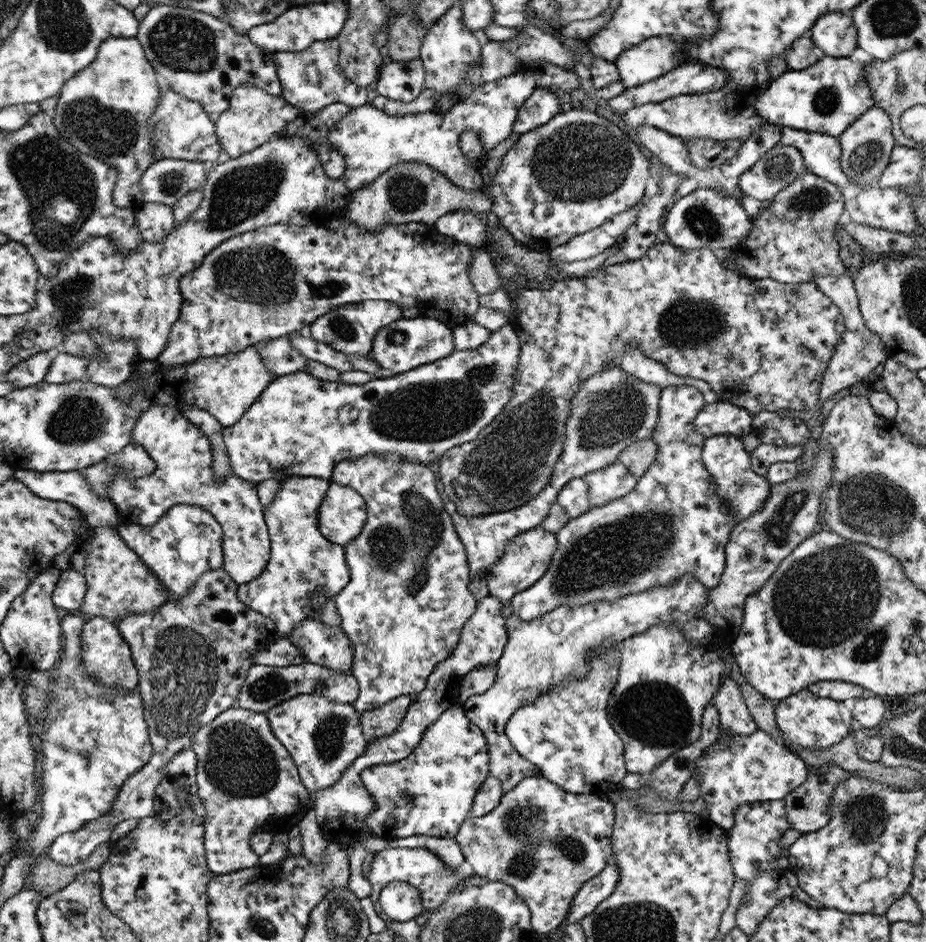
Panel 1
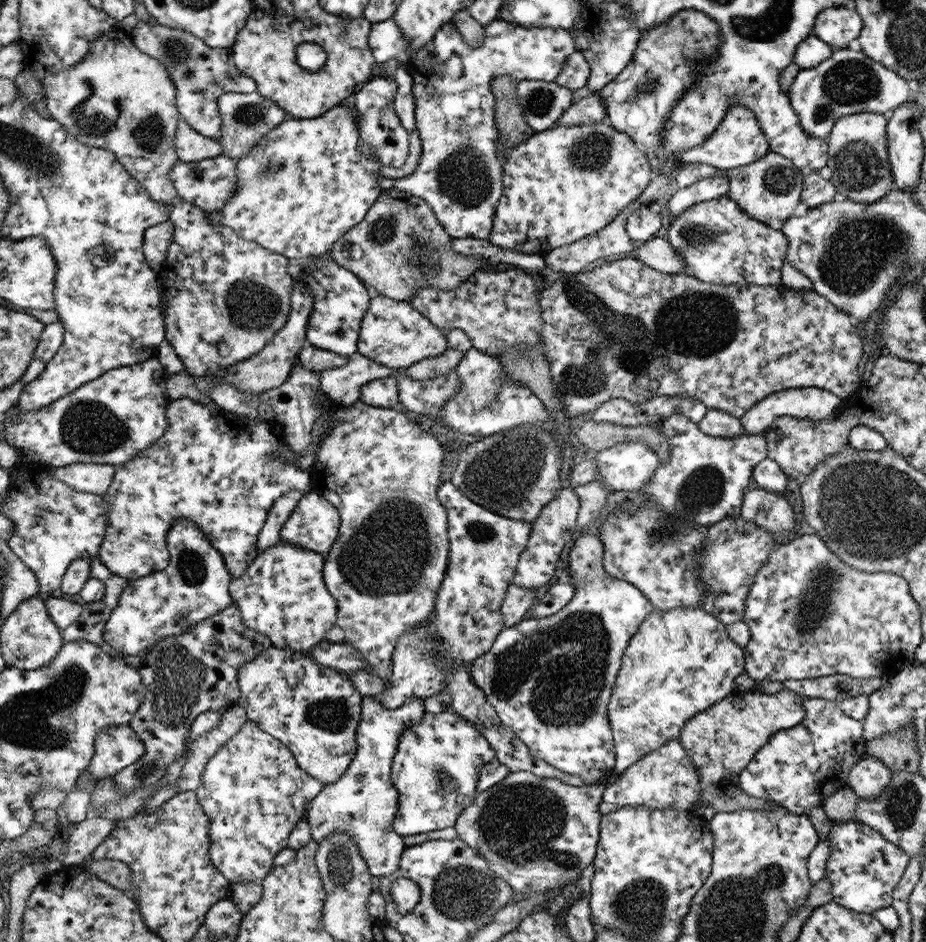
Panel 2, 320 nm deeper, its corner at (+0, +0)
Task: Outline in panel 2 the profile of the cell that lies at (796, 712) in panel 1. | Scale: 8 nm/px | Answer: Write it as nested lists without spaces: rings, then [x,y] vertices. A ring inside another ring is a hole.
[[[801,698],[805,709],[803,720],[791,728],[774,732],[763,748],[755,753],[754,759],[737,774],[734,783],[747,796],[765,799],[793,814],[807,816],[811,808],[822,806],[824,798],[835,794],[836,790],[846,784],[845,776],[849,769],[865,756],[867,742],[862,739],[862,721],[845,716],[837,707],[837,702],[823,698]]]

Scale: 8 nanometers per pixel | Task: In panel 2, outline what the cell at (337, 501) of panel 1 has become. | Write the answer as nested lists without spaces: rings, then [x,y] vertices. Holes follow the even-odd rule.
[[[305,493],[279,531],[280,540],[321,555],[330,550],[338,536],[338,509],[317,493]]]

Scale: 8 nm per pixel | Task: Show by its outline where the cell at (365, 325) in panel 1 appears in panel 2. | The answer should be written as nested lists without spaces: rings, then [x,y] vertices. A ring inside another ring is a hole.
[[[312,257],[310,264],[313,270],[304,281],[312,300],[305,342],[348,358],[357,352],[358,335],[361,334],[363,315],[370,306],[370,295],[355,274],[335,264],[334,260]]]

